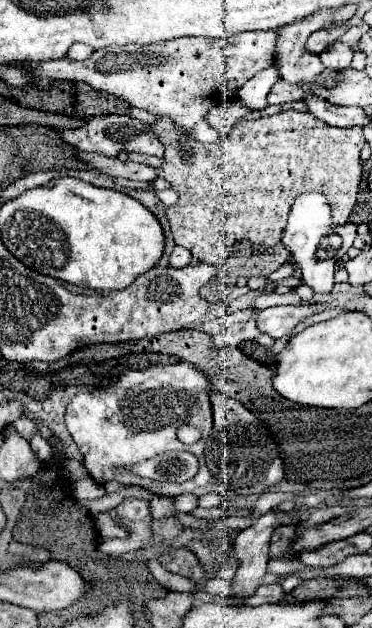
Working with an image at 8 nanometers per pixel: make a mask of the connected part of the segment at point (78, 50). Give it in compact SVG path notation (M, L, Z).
M73 45L73 47L67 51L67 59L71 59L71 61L81 61L81 59L89 57L91 53L93 53L93 49L87 47L87 45Z

